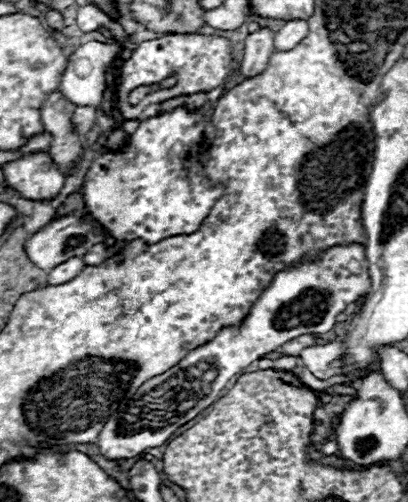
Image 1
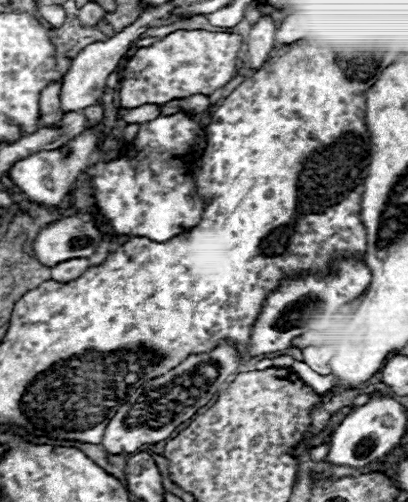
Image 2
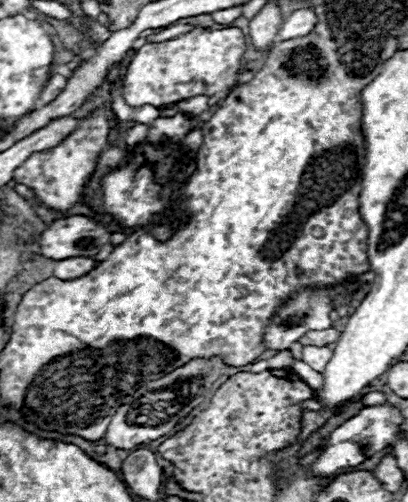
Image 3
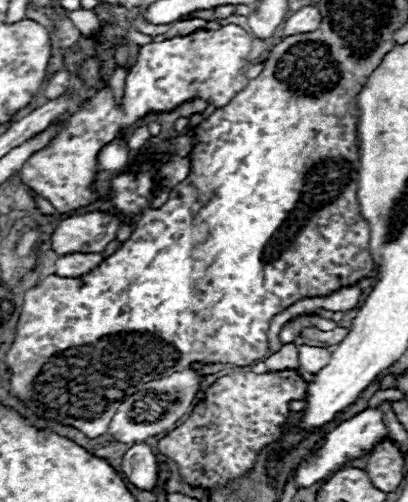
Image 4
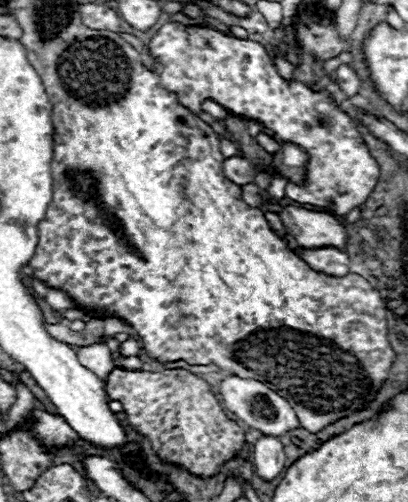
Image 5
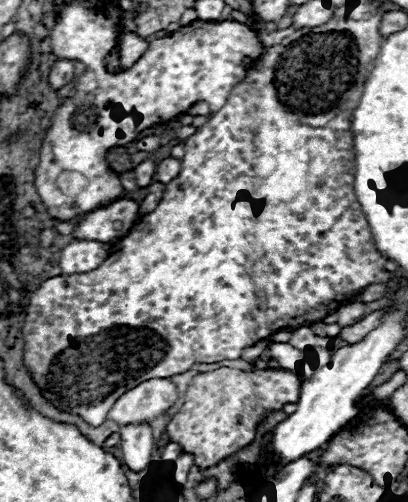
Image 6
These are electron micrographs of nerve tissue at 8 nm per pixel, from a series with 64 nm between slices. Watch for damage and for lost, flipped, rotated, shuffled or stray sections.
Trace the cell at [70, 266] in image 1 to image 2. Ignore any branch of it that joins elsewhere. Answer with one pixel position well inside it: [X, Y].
[68, 271]

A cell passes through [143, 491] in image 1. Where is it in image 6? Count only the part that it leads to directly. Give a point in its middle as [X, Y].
[137, 440]

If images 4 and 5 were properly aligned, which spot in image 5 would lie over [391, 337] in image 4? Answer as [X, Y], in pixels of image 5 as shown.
[16, 337]

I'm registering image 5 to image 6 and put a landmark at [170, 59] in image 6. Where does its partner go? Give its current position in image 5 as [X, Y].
[237, 59]

